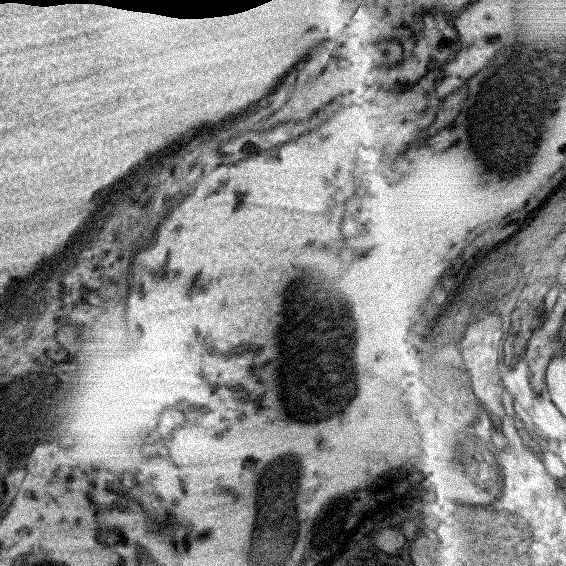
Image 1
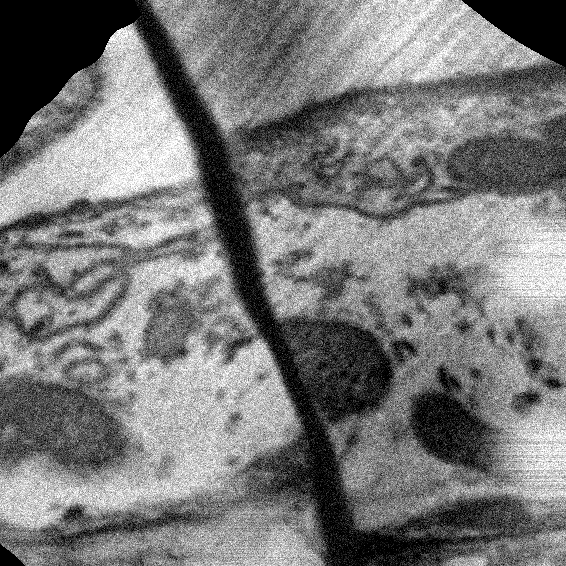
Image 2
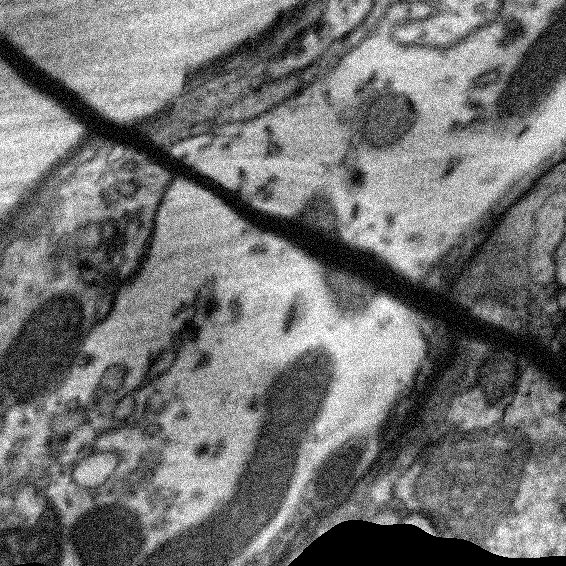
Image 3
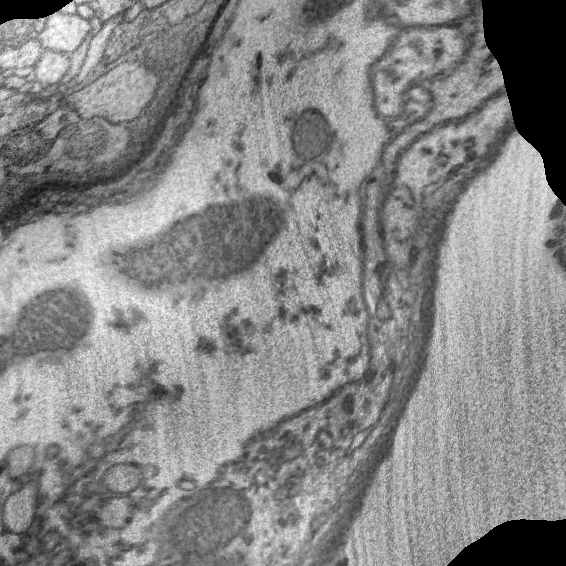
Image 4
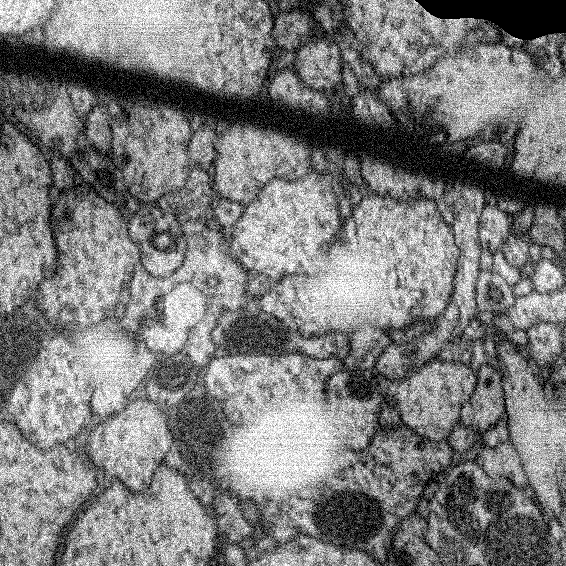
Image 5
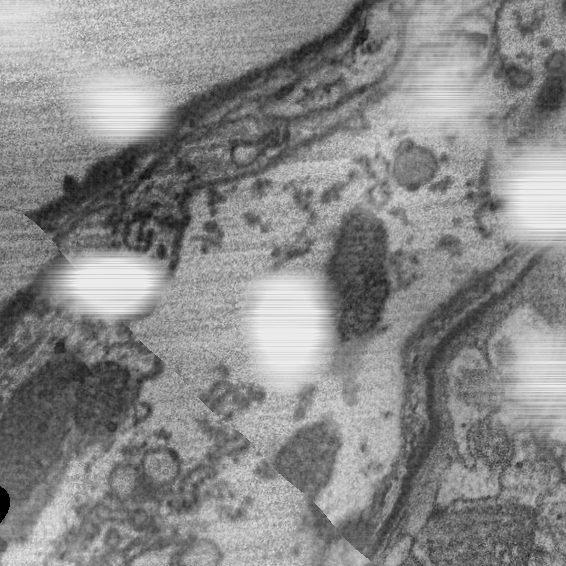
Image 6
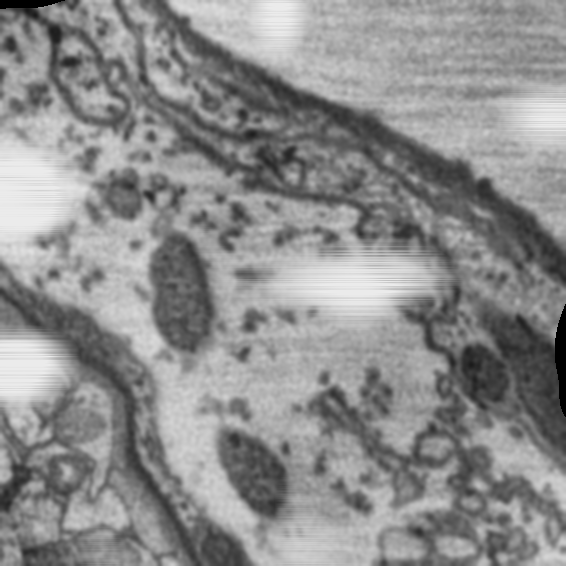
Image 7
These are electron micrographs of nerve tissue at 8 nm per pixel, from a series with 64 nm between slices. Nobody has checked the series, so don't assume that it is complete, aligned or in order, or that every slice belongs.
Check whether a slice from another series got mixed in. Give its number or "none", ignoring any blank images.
5

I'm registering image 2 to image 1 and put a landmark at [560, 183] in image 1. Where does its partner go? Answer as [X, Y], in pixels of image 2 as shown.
[131, 529]

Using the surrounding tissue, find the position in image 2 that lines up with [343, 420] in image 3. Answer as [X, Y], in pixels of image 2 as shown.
[432, 487]

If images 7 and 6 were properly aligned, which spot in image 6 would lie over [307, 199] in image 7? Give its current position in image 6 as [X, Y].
[231, 182]

